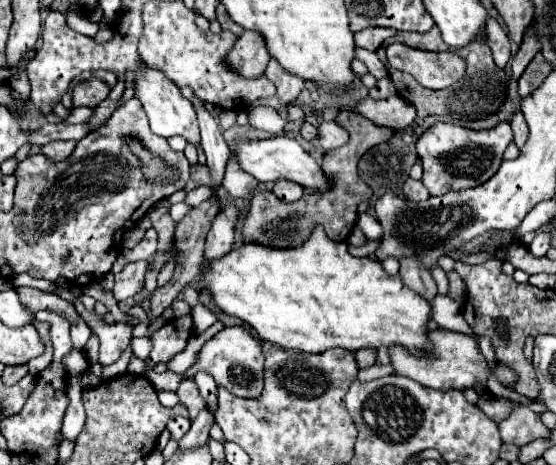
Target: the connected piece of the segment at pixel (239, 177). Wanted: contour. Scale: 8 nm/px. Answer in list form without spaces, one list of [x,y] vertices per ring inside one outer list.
[[[230,159],[228,167],[226,167],[226,175],[224,175],[224,183],[222,185],[230,193],[230,197],[238,199],[238,197],[246,197],[246,195],[254,193],[258,181],[252,179],[252,175],[244,173],[234,159]]]

